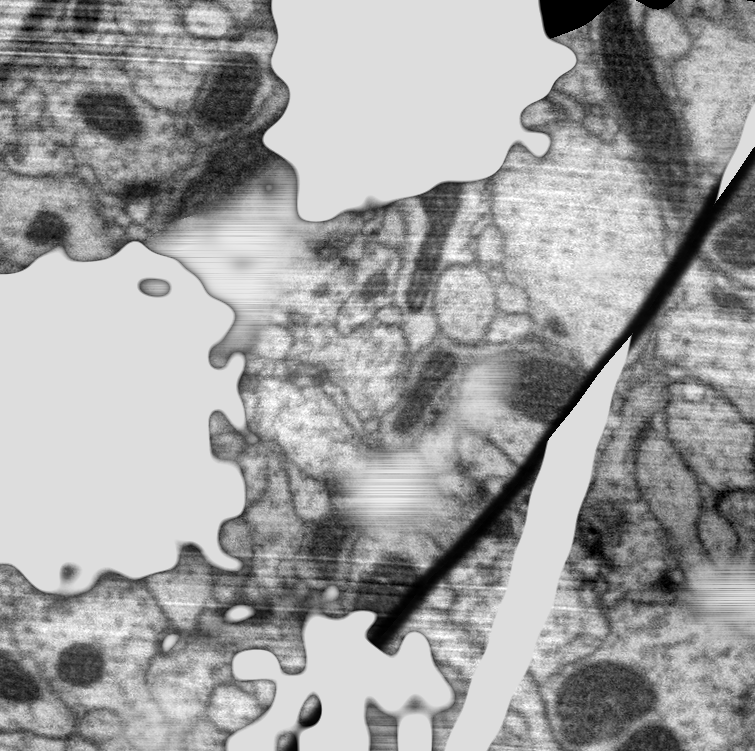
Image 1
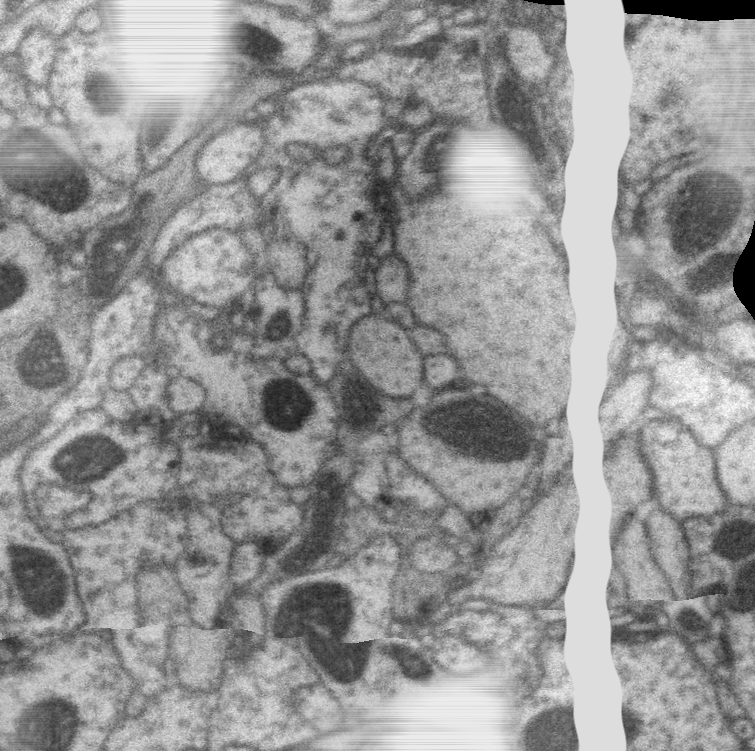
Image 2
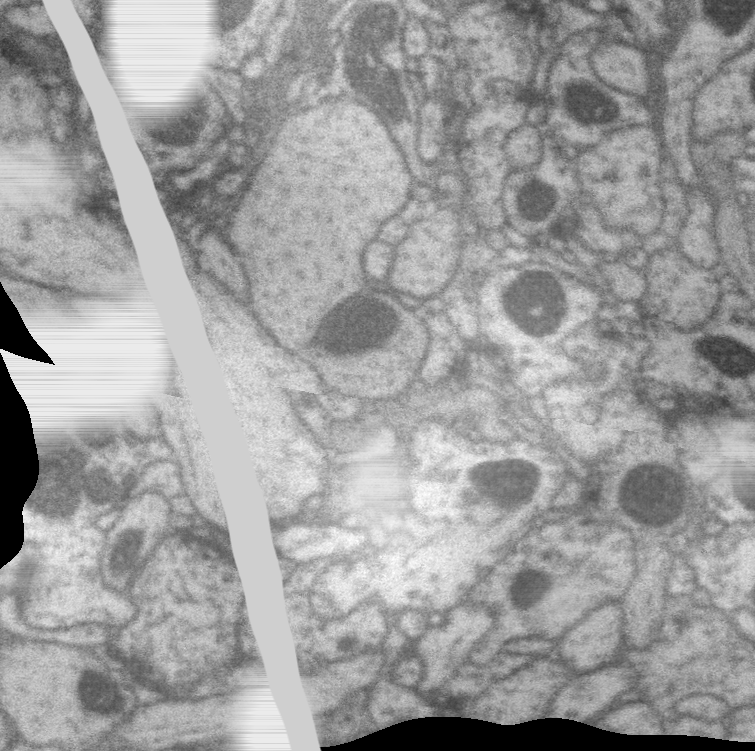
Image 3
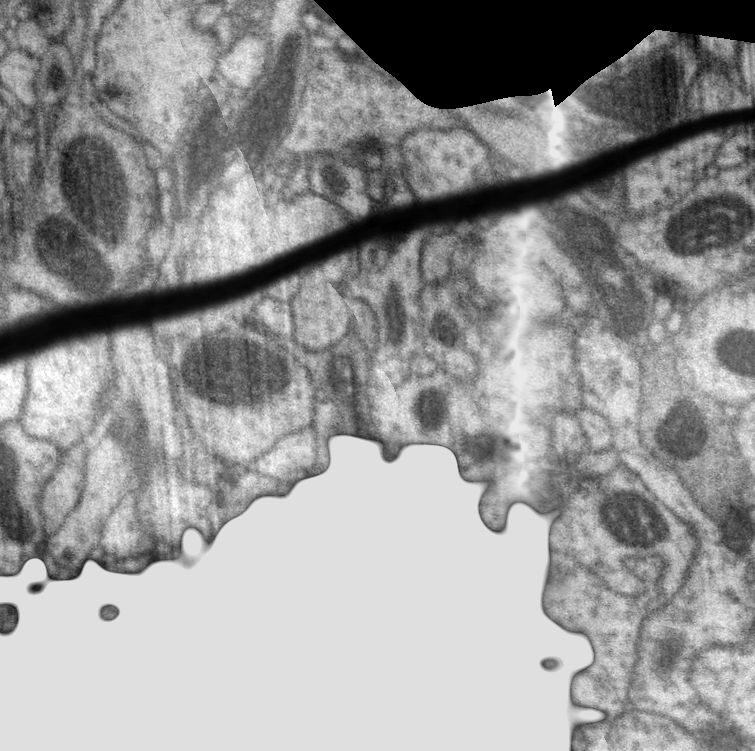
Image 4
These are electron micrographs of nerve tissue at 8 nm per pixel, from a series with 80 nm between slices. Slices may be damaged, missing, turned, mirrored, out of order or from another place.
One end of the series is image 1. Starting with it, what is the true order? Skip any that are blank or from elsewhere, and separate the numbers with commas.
1, 4, 2, 3

